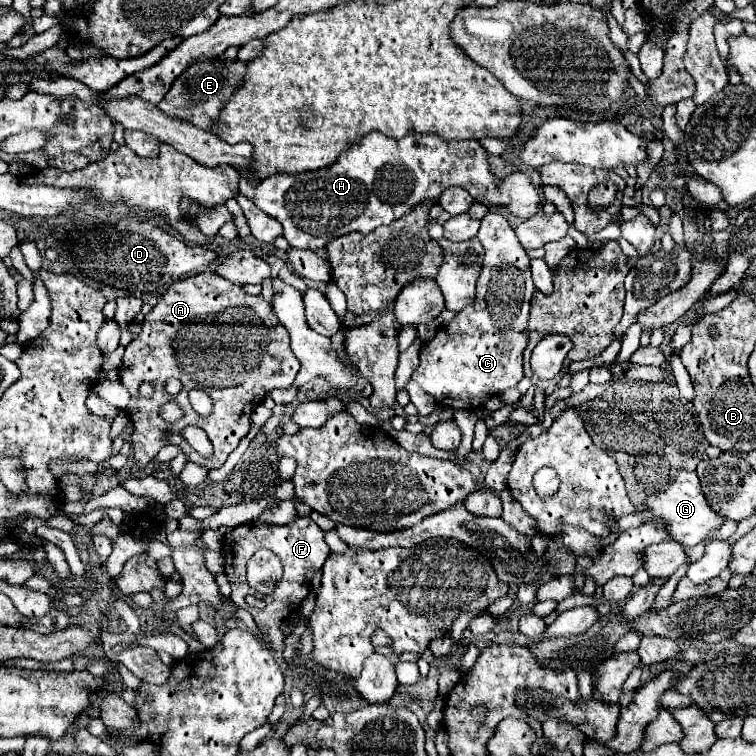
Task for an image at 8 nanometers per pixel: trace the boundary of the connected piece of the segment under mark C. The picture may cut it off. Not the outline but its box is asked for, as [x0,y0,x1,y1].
[412,211,536,409]

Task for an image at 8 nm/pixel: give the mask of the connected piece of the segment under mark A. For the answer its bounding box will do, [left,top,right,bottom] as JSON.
[120,271,300,469]

